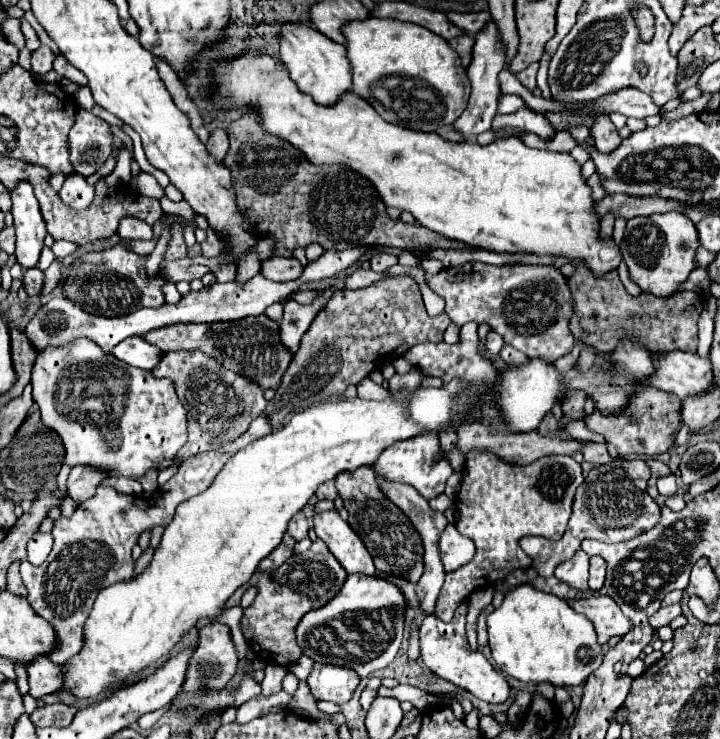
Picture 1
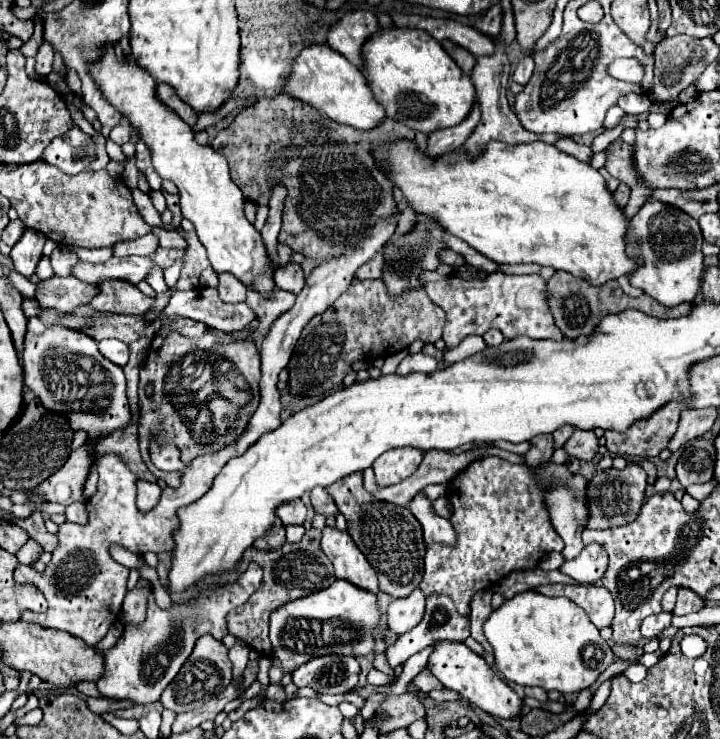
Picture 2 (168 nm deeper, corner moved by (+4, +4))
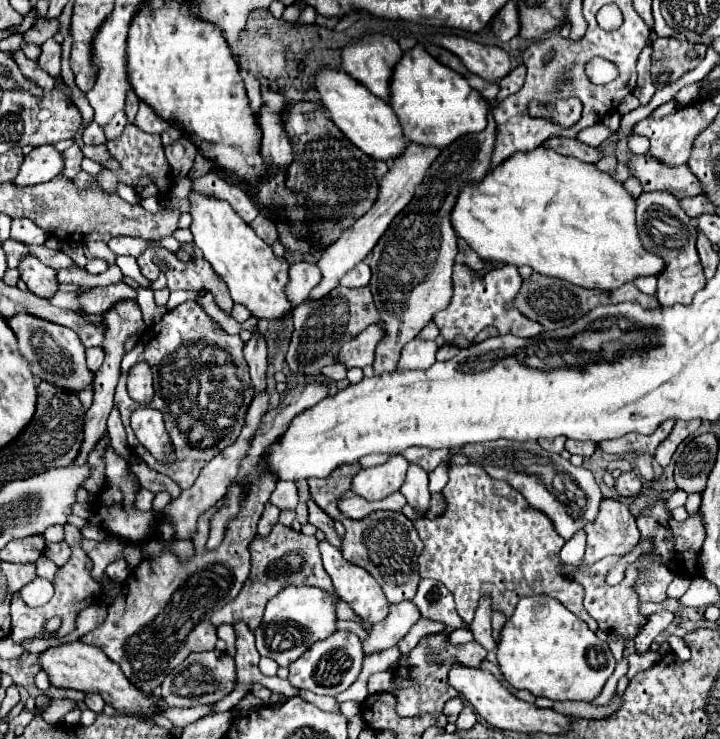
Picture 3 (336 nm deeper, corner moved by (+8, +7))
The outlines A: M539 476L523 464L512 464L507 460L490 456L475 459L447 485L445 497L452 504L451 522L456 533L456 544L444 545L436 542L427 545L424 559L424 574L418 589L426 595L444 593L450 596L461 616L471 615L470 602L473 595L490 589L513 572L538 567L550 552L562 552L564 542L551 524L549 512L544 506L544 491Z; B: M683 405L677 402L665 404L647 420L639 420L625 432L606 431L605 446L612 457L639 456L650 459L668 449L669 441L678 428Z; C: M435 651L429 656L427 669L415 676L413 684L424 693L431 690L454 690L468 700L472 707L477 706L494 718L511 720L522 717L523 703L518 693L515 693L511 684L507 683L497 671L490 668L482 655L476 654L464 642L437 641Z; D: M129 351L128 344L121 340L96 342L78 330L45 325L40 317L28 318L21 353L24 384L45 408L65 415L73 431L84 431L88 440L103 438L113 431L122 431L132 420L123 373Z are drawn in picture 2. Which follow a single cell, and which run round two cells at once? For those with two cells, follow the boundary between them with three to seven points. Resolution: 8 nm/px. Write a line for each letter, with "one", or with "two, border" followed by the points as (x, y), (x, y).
A: one
B: one
C: two, border (427, 667), (435, 677), (445, 687)
D: two, border (98, 342), (97, 349), (110, 361), (122, 367)

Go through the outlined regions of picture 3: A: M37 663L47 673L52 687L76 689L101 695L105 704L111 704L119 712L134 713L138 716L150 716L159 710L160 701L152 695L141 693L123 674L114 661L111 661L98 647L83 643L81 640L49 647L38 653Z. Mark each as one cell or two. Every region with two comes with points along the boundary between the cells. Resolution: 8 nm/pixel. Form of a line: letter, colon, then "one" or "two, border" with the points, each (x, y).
A: one

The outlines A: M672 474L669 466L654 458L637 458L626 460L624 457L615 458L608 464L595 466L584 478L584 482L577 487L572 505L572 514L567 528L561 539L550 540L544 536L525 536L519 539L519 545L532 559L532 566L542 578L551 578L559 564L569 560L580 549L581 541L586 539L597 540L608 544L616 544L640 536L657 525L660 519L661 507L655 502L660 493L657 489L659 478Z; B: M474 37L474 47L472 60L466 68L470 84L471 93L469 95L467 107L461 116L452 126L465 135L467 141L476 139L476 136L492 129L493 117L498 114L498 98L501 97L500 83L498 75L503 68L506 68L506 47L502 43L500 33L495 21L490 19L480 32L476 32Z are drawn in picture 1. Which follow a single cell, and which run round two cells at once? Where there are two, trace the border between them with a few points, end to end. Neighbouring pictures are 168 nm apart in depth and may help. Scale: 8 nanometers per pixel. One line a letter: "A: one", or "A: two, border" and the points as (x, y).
A: two, border (646, 458), (645, 461), (650, 471), (646, 491), (653, 499)
B: one

